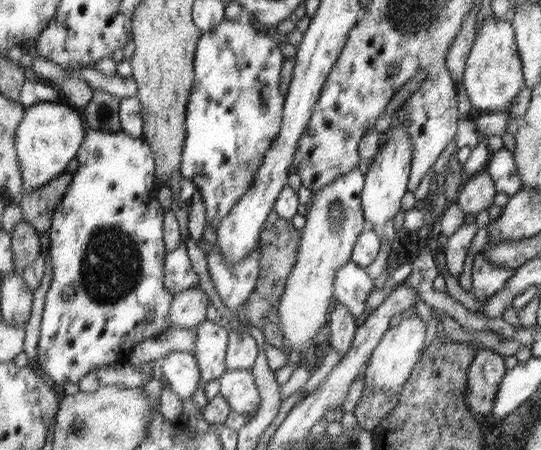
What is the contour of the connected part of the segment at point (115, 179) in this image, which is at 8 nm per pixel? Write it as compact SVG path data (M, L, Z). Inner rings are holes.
M89 129L85 137L84 144L80 147L80 152L77 153L78 167L73 172L72 183L69 184L69 189L65 192L64 199L57 204L57 209L53 212L52 227L49 228L49 255L51 255L50 265L52 270L52 278L50 286L45 296L44 313L41 319L40 335L38 341L37 352L37 367L43 374L47 374L51 378L51 382L56 385L64 385L66 381L79 383L79 380L93 368L101 365L109 365L112 363L124 364L129 362L131 351L137 344L151 337L159 336L161 332L165 332L171 327L171 319L169 312L172 307L172 293L165 287L164 270L161 261L165 255L165 245L163 245L163 207L159 205L157 197L155 197L155 157L153 151L149 149L149 142L146 142L143 137L130 137L129 134L123 132L107 133L97 129ZM73 287L73 295L65 298L63 293L65 289Z

